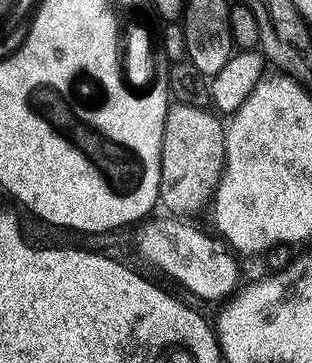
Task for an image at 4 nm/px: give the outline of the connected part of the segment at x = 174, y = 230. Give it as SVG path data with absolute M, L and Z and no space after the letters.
M176 216L165 217L151 217L139 225L136 250L141 260L170 276L202 300L220 300L219 302L222 302L229 299L239 289L242 282L240 270L235 260L237 257L231 251L226 252L227 247L219 239L216 241L200 229L180 221L183 219Z

